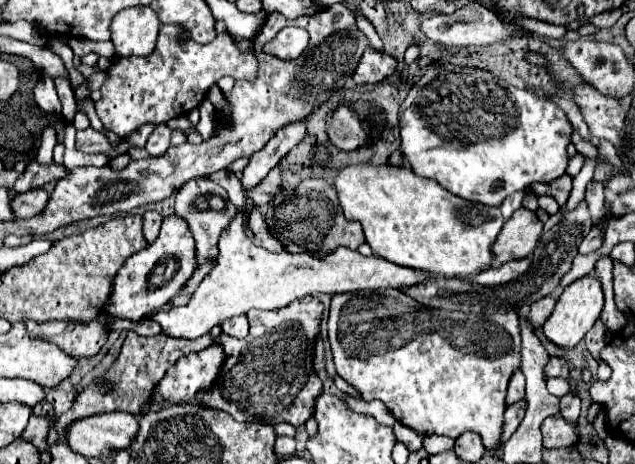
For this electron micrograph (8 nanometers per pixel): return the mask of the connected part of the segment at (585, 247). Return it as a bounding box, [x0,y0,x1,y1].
[579,226,603,254]

